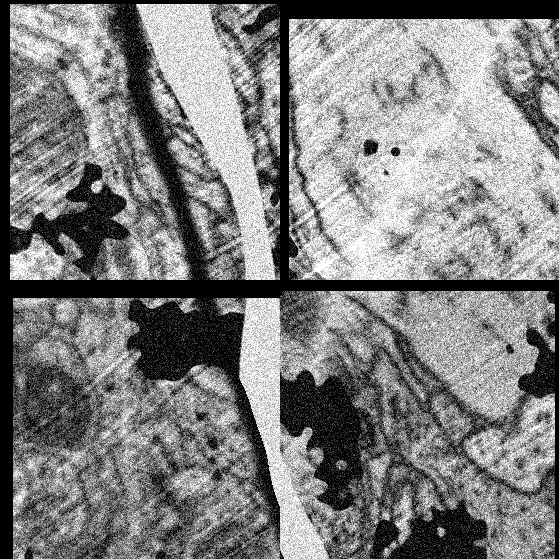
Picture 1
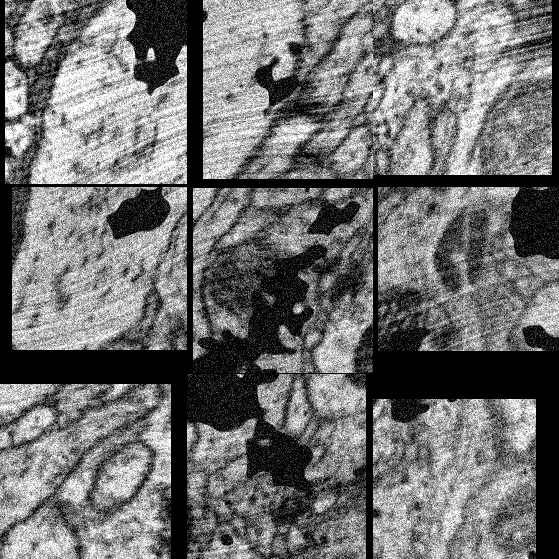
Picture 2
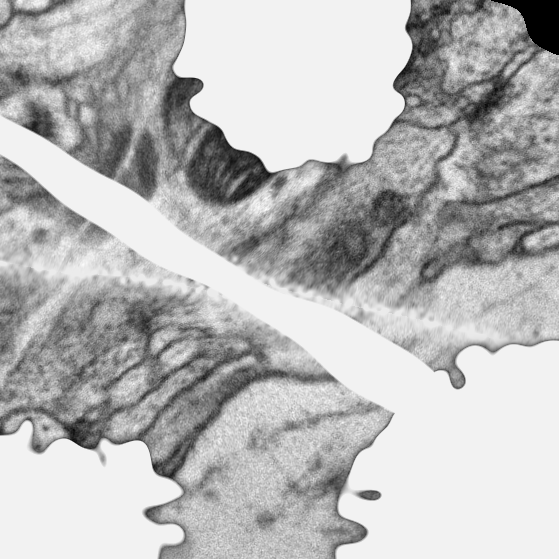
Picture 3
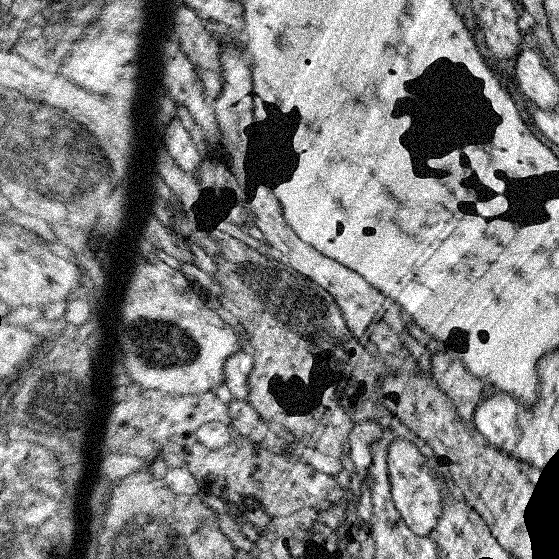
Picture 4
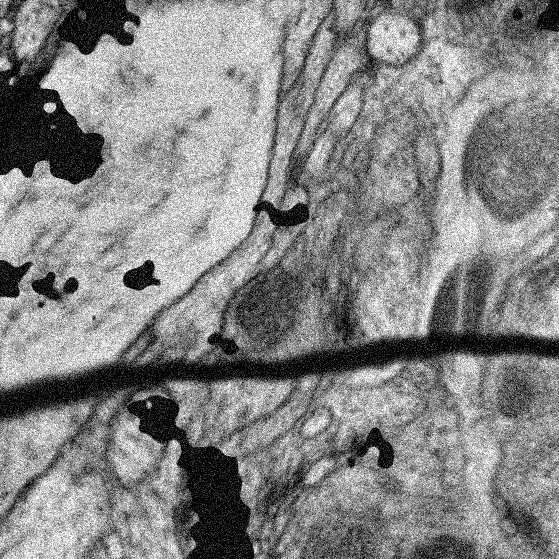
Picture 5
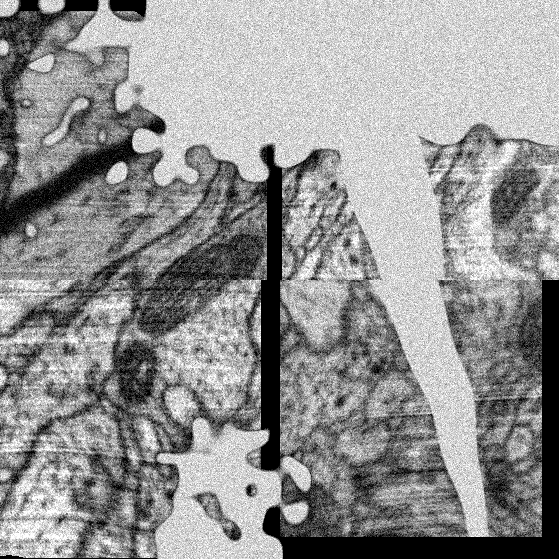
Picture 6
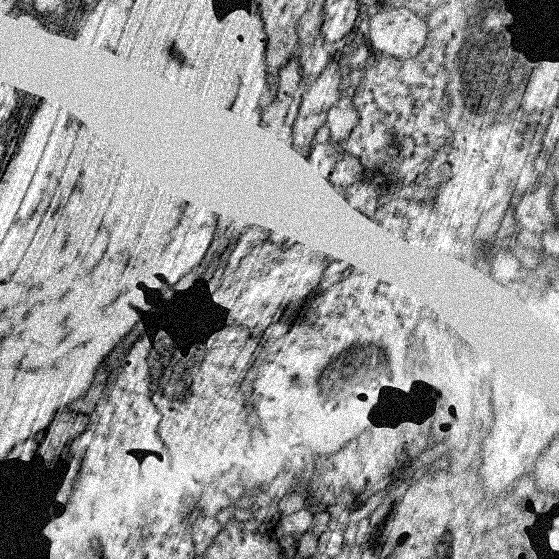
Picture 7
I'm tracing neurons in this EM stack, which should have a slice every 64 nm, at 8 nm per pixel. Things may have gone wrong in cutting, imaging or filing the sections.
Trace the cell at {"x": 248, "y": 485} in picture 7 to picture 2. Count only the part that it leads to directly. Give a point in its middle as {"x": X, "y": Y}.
{"x": 299, "y": 413}

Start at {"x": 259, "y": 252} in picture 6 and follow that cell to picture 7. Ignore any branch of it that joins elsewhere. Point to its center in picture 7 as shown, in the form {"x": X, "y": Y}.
{"x": 194, "y": 369}

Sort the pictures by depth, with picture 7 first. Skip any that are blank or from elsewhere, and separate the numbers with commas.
7, 3, 2, 5, 4, 1, 6

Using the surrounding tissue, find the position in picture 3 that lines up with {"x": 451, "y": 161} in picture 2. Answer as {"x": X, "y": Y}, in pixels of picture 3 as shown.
{"x": 78, "y": 294}

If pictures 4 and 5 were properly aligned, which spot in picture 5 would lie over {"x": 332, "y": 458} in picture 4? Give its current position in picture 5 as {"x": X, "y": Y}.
{"x": 219, "y": 438}

